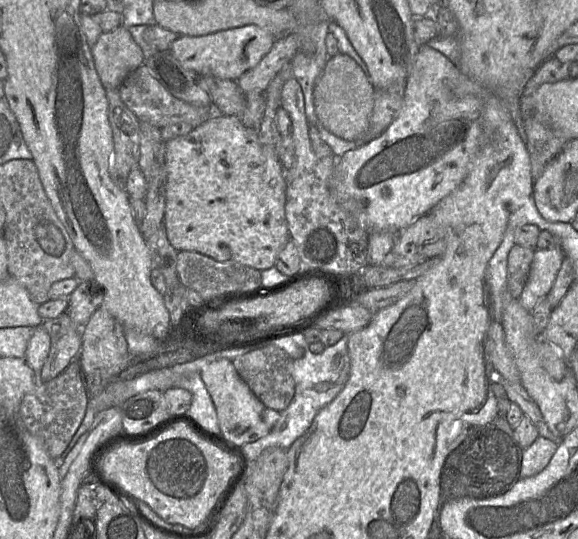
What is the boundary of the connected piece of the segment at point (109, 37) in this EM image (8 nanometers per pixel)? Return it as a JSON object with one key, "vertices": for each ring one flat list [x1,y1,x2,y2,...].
{"vertices":[[125,26,103,32,91,47,91,53,105,90,118,89,127,76,146,60,141,47]]}

